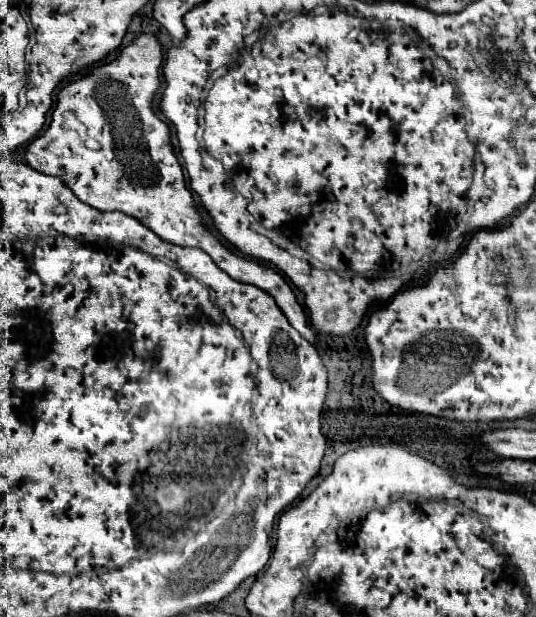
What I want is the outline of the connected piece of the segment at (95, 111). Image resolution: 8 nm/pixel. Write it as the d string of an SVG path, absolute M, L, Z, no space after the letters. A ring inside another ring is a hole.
M140 33L128 47L122 49L122 53L118 53L114 61L102 63L90 73L68 81L58 93L50 127L28 145L26 163L36 171L60 177L82 203L94 209L122 211L172 245L198 247L206 251L232 279L252 283L270 293L288 317L290 325L308 343L316 343L306 313L298 305L284 277L252 257L230 251L204 225L174 155L170 127L154 111L154 99L160 89L162 59L162 43L150 33ZM68 113L74 113L78 123L86 125L86 137L96 139L100 149L90 149L82 133L68 127Z

